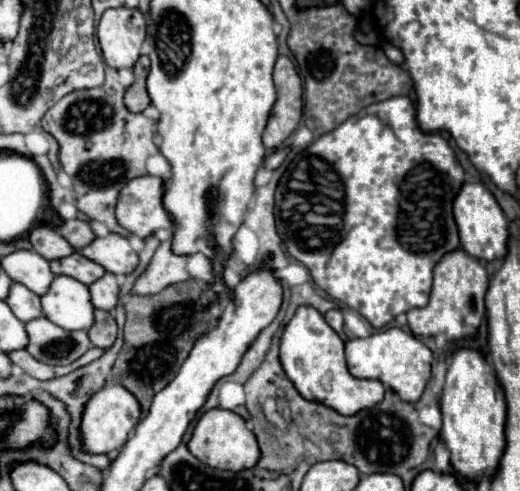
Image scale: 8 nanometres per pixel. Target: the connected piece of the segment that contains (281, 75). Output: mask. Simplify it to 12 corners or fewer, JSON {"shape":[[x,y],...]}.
{"shape":[[290,58],[276,60],[278,100],[262,136],[278,148],[302,118],[302,82]]}

